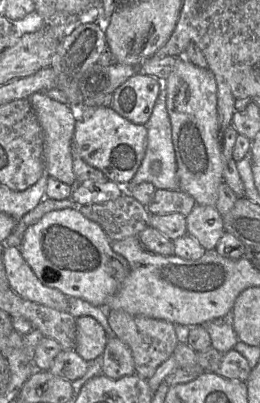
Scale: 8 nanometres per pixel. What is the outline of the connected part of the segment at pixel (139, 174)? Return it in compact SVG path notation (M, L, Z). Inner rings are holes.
M161 82L160 93L153 107L153 112L148 122L145 124L147 129L146 153L131 182L124 188L124 190L127 192L129 192L130 188L133 188L136 185L144 182L153 184L156 189L179 190L177 162L172 141L171 121L166 106L166 96L166 87ZM155 161L161 163L161 172L158 175L153 175L151 173L151 165Z

